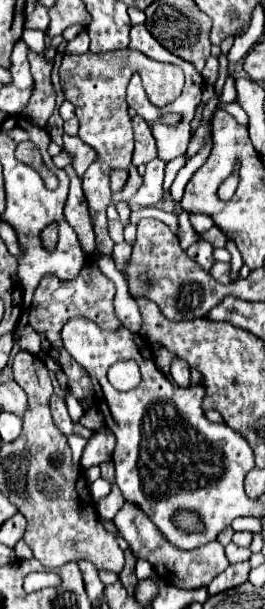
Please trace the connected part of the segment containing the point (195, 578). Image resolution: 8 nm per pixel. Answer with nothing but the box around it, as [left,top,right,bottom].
[114,502,230,590]

